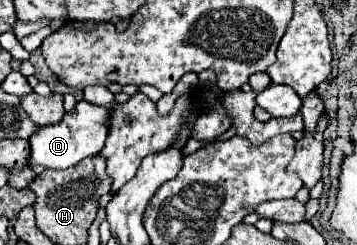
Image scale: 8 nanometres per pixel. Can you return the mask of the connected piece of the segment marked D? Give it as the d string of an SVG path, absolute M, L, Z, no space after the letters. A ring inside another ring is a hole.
M79 101L75 111L65 113L59 123L39 127L29 139L29 145L31 145L29 165L43 165L47 169L69 169L81 159L97 155L107 137L107 113L109 113L107 107ZM81 123L83 127L77 127Z

